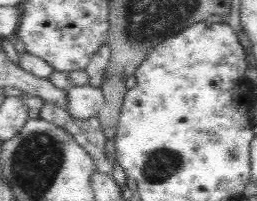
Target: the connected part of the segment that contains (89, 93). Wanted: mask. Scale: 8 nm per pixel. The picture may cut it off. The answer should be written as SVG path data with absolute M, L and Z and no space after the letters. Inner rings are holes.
M90 84L71 87L68 91L68 113L75 118L96 116L104 103L104 92Z

